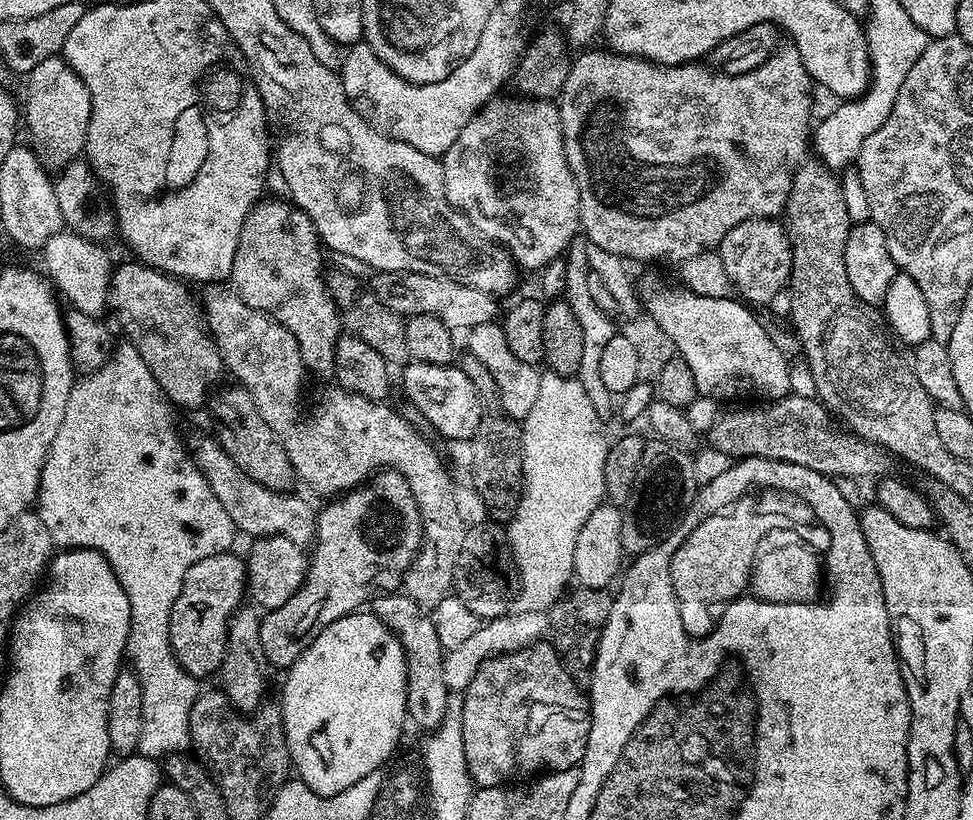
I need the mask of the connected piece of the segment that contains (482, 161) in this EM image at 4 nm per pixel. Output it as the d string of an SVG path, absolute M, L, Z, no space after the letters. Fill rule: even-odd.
M512 96L506 97L505 100L500 100L501 98L489 100L478 114L474 114L474 118L470 118L470 122L466 122L466 126L462 126L462 134L458 134L454 146L450 146L450 150L446 150L446 154L442 158L444 185L452 207L459 208L471 220L473 227L485 240L503 246L521 269L539 270L546 267L551 260L561 259L567 253L569 244L577 239L578 233L581 231L578 182L574 182L574 174L566 162L566 150L562 146L562 122L560 121L559 107L552 100L534 100Z

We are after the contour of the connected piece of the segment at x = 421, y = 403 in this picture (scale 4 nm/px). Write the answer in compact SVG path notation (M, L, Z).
M408 362L403 365L404 392L407 403L418 410L421 421L429 424L440 436L448 440L471 440L474 430L478 430L480 407L478 394L470 386L470 378L458 366L452 364L417 364Z

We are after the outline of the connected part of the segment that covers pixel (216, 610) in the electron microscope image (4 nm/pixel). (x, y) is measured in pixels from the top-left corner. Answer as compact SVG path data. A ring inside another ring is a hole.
M235 551L210 554L202 562L194 562L186 570L182 590L170 610L170 646L180 665L188 675L197 678L215 677L226 650L228 623L241 607L246 596L248 569L243 555L235 556Z

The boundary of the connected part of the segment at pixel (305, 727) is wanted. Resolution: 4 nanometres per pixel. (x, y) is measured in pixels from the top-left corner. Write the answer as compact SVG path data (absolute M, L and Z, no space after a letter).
M371 610L351 612L349 616L338 618L338 622L330 622L330 626L326 626L326 630L322 630L322 634L318 634L318 638L314 638L314 642L310 642L310 646L306 646L304 653L293 662L291 668L287 669L285 676L288 677L284 680L284 697L279 697L278 703L280 712L284 715L288 759L300 781L306 786L310 786L310 790L314 790L319 796L333 796L342 794L342 790L354 786L354 782L362 782L362 778L366 778L366 774L381 771L385 767L383 764L391 758L392 751L395 750L396 743L399 742L400 735L404 732L404 724L406 725L408 714L406 682L408 679L406 678L406 658L400 640L376 617L375 612Z

